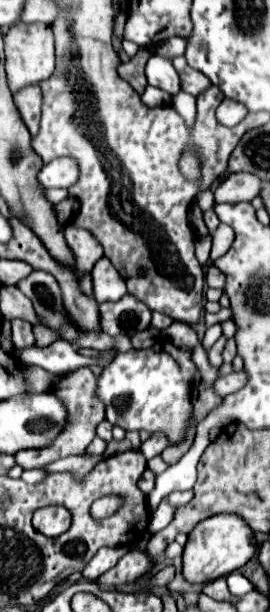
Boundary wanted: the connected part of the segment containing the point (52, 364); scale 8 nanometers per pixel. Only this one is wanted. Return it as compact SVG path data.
M56 341L50 347L26 347L26 349L16 349L16 357L24 365L38 365L50 373L56 375L66 375L70 371L76 371L80 367L90 367L90 365L108 365L114 357L108 351L100 351L98 359L92 357L82 357L68 341Z

